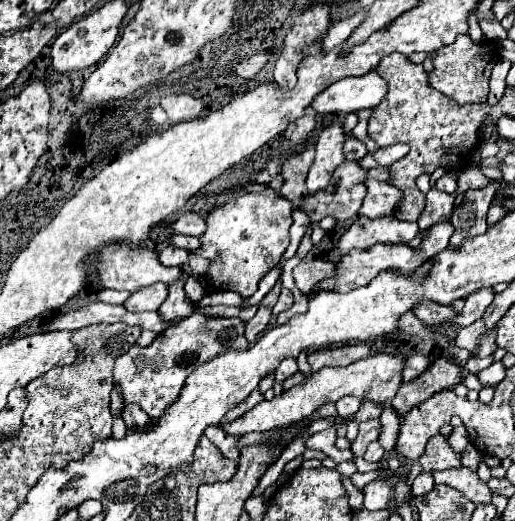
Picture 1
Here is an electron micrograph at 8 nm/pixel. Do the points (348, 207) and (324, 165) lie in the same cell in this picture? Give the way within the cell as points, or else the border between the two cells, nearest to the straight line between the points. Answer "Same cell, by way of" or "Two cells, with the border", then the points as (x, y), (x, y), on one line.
Two cells, with the border (307, 194), (316, 194), (319, 190), (324, 190), (328, 186), (334, 171), (347, 160)

